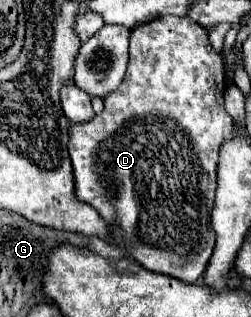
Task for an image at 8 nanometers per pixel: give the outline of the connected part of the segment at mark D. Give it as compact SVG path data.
M158 17L154 21L148 21L144 25L138 25L132 29L130 35L130 61L124 75L124 81L120 87L104 97L104 111L100 115L94 115L90 121L84 123L70 123L70 141L68 151L74 167L74 193L78 201L92 205L102 219L106 221L106 227L110 231L110 239L124 249L130 257L134 257L142 267L170 275L176 279L182 279L186 283L196 283L200 275L206 269L206 263L210 261L212 249L214 249L214 231L210 229L210 213L214 209L214 191L216 191L216 165L218 165L218 145L230 137L232 133L232 117L224 109L224 63L222 55L216 53L210 45L208 31L202 29L198 23L190 21L190 17Z

